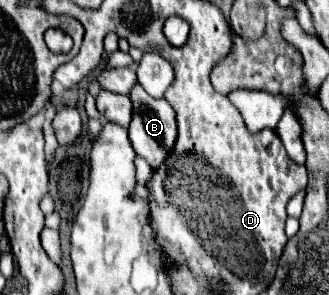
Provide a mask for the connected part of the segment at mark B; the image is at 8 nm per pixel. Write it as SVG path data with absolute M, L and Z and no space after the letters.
M137 82L131 90L131 102L133 102L133 120L129 124L129 140L133 144L133 150L137 156L145 158L151 168L157 168L167 154L173 150L175 138L177 138L177 122L175 122L175 110L165 98L153 98L149 96L143 86Z

